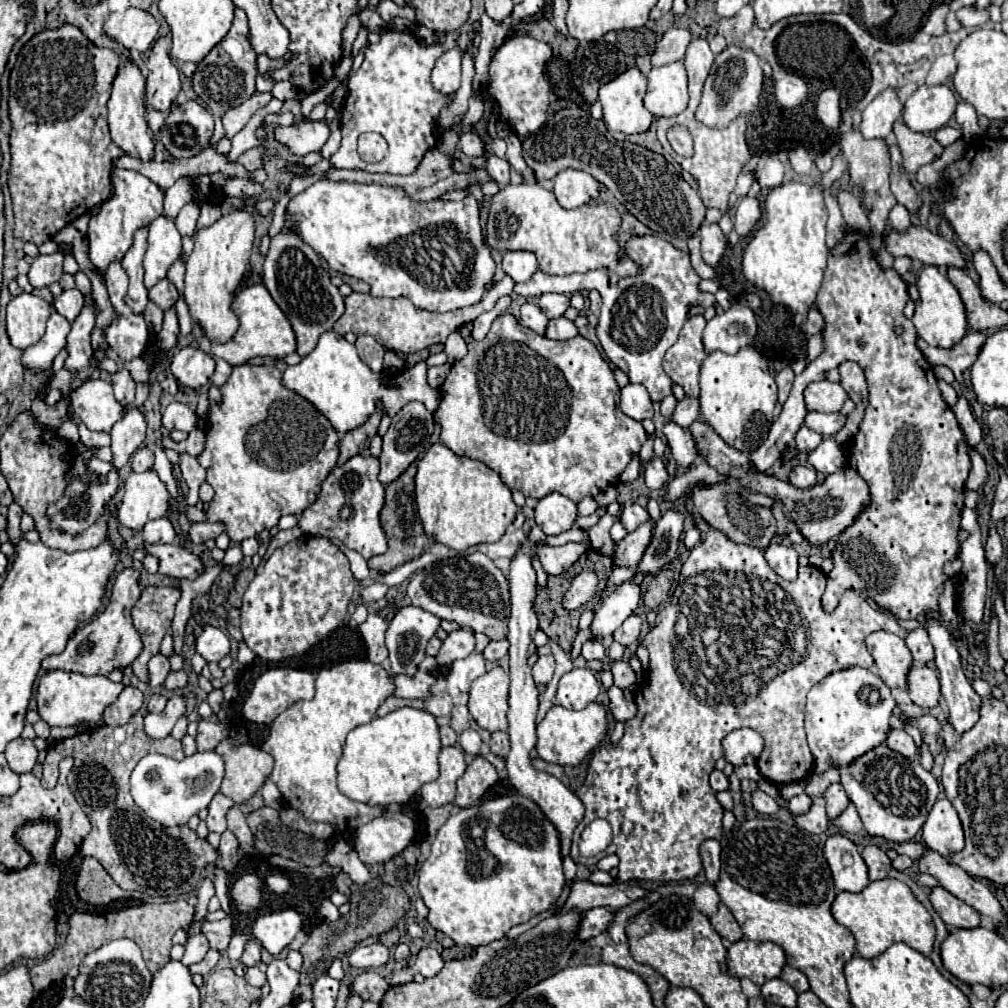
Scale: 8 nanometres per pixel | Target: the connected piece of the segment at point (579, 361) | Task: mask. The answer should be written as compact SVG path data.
M504 314L492 322L484 340L470 342L468 354L454 362L440 386L440 406L434 418L442 428L440 444L458 456L482 460L500 474L510 490L532 498L560 492L578 502L586 496L596 498L608 486L616 486L622 470L646 440L642 424L618 410L618 396L620 388L612 368L590 340L580 334L572 340L550 340L522 326L512 314Z

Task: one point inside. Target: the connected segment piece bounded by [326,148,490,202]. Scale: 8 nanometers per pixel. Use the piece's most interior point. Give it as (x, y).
(434, 175)

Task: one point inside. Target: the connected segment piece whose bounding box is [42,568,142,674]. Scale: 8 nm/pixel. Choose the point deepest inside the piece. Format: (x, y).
(108, 641)

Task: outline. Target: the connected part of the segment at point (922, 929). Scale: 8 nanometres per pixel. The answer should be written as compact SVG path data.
M882 878L876 882L870 882L862 892L838 892L832 902L832 916L838 924L846 926L854 940L856 950L864 958L880 956L886 948L890 948L896 942L906 942L914 950L928 956L932 952L934 944L934 922L932 916L926 912L926 908L914 898L912 890L896 880L896 878Z

